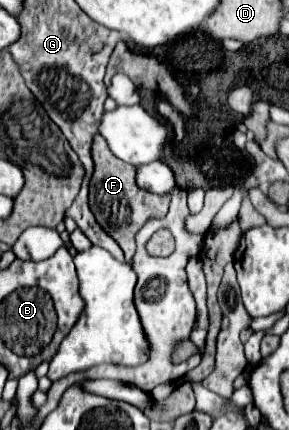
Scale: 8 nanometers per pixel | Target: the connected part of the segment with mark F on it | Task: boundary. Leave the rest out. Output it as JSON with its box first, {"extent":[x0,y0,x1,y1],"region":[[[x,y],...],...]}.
{"extent":[90,135,168,261],"region":[[[96,135],[92,145],[92,157],[94,157],[94,175],[90,181],[90,207],[96,215],[96,221],[120,243],[126,261],[132,261],[136,249],[134,249],[134,235],[142,227],[142,223],[148,217],[164,217],[168,213],[168,195],[156,195],[150,191],[142,191],[136,185],[136,167],[116,159],[112,155],[106,139],[102,135]]]}

